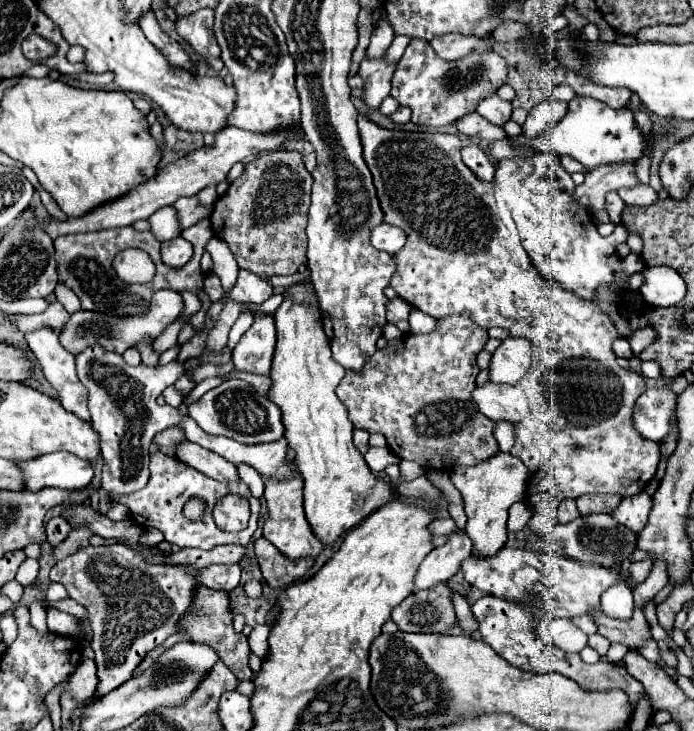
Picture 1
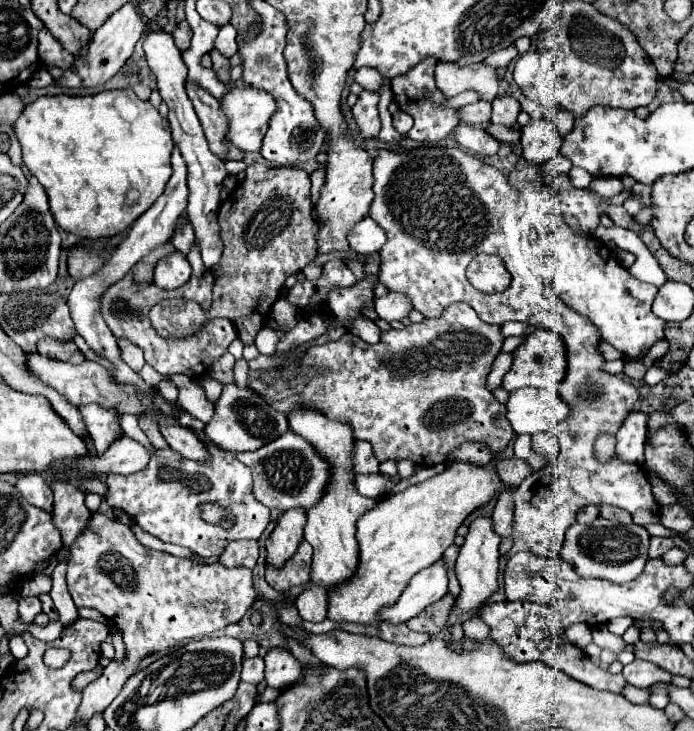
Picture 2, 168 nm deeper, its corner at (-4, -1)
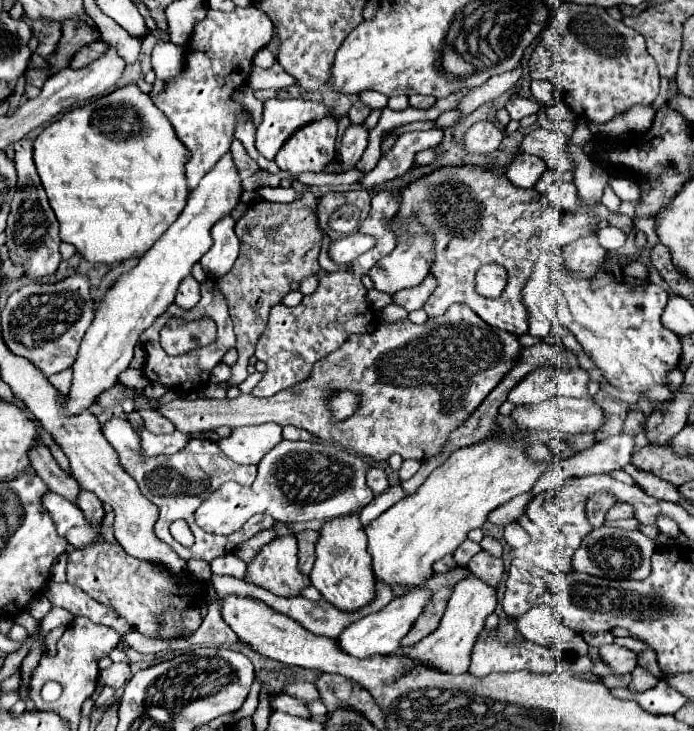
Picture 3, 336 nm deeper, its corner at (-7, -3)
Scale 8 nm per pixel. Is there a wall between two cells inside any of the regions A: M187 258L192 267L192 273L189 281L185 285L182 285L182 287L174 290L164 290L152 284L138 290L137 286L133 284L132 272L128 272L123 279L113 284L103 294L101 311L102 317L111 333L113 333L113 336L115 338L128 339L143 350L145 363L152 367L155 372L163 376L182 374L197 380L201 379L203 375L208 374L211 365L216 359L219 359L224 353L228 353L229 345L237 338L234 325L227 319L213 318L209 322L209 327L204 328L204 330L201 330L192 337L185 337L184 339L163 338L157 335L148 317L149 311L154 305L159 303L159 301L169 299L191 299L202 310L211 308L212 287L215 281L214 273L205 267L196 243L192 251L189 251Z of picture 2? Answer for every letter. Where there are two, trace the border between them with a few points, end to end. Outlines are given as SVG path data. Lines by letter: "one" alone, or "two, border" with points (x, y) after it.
A: one

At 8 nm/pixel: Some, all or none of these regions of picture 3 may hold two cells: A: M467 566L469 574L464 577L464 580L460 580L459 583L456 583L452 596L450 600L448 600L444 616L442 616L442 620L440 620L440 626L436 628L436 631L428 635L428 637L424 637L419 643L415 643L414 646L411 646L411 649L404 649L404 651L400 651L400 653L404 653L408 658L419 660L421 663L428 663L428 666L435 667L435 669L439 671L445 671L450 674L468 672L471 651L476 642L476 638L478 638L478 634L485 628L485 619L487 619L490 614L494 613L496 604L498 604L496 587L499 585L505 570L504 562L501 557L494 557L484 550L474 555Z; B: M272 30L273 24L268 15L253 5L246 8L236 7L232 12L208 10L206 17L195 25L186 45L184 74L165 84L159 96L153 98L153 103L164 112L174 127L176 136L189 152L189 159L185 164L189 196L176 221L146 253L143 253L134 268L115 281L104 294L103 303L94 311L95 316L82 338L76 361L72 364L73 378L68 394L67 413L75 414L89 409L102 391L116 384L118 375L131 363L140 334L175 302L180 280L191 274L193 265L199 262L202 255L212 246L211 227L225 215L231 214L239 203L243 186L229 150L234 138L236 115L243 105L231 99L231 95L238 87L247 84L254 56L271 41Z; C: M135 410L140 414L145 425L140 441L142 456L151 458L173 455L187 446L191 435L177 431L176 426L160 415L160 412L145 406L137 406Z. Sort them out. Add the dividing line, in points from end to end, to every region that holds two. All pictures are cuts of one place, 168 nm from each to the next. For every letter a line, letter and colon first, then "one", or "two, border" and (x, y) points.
A: two, border (469, 572), (473, 572), (495, 588)
B: two, border (228, 152), (203, 175), (191, 191), (191, 194)
C: two, border (144, 429), (156, 434), (167, 434), (176, 431)

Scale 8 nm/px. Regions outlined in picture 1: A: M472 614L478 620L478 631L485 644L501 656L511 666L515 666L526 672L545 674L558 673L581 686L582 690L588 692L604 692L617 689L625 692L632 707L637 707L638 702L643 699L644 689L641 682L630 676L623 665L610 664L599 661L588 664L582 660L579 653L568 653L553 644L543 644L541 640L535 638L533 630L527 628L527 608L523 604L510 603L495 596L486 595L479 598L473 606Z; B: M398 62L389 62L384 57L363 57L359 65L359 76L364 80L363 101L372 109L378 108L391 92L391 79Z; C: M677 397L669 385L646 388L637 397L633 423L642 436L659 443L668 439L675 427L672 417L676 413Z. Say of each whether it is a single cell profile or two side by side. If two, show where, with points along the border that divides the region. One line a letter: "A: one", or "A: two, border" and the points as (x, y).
A: one
B: one
C: one

